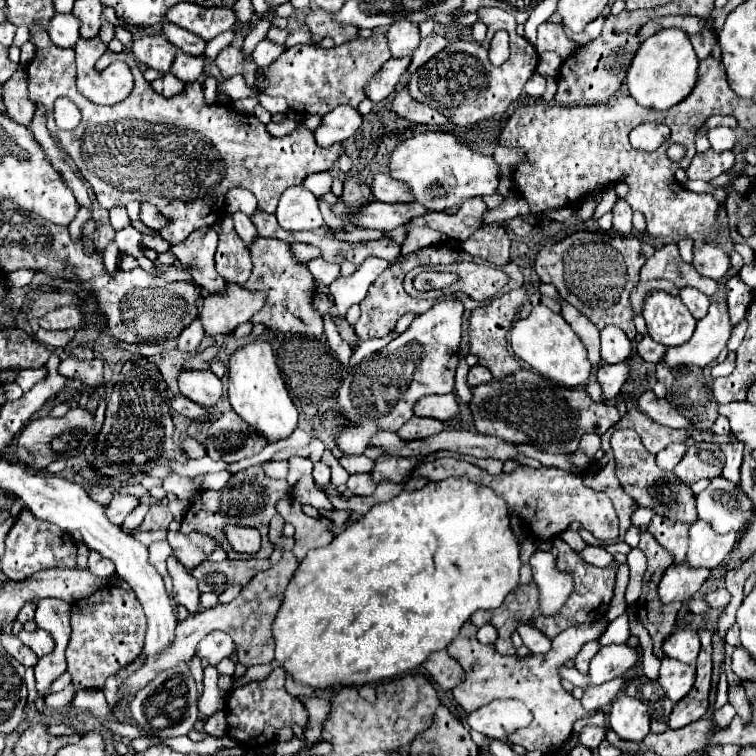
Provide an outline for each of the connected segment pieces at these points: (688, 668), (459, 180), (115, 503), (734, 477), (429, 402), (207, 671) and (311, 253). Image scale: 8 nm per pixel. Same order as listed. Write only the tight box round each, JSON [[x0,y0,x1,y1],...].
[[657,657,695,703],[389,131,499,211],[103,495,137,523],[721,439,745,483],[413,395,459,421],[199,665,225,715],[291,243,321,263]]

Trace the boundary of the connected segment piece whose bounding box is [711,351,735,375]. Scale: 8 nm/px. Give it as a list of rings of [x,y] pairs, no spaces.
[[[729,351],[727,359],[725,359],[723,363],[713,365],[711,373],[715,373],[715,375],[727,375],[727,373],[731,373],[731,371],[733,371],[733,367],[735,367],[735,353],[733,353],[733,351]]]

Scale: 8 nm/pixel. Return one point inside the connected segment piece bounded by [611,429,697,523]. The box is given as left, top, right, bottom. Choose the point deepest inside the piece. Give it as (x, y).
(661, 491)

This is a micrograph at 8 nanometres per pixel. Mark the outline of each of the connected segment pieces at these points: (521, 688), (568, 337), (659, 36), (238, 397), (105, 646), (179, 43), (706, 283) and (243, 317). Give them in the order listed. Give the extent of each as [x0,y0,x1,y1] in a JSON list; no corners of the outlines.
[[447,619,609,753],[511,303,591,387],[627,29,697,111],[229,339,297,443],[65,587,145,693],[163,23,207,57],[641,243,717,297],[201,285,265,337]]

